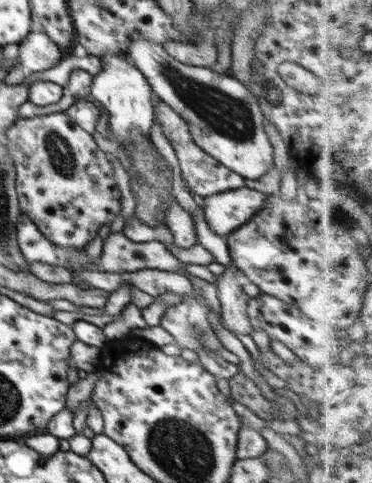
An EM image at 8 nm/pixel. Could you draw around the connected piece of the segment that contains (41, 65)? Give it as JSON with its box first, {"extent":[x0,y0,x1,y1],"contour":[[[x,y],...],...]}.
{"extent":[18,33,62,72],"contour":[[[29,33],[18,44],[18,57],[26,72],[42,72],[51,69],[62,58],[59,47],[46,33]]]}

